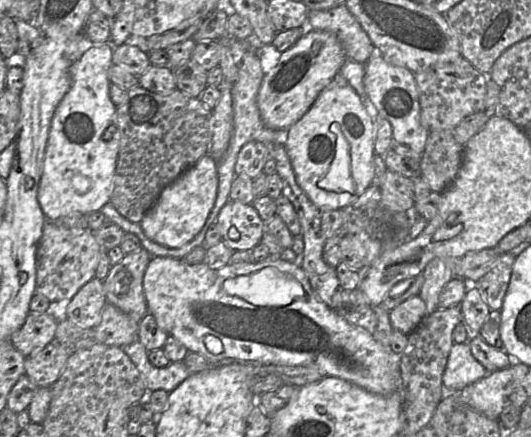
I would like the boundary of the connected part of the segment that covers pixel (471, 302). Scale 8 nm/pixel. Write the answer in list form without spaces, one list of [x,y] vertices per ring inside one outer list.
[[[465,281],[466,294],[460,304],[463,321],[472,334],[478,334],[487,320],[490,308],[488,307],[479,282]]]

